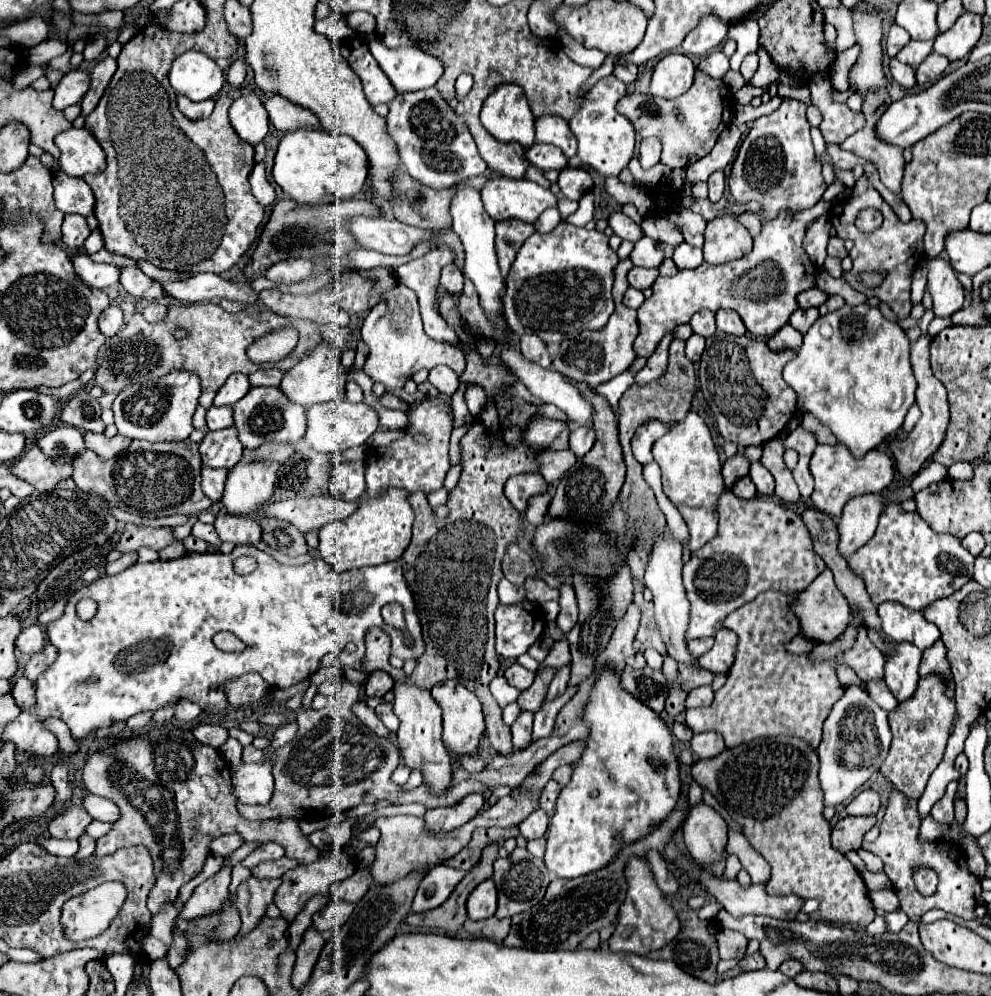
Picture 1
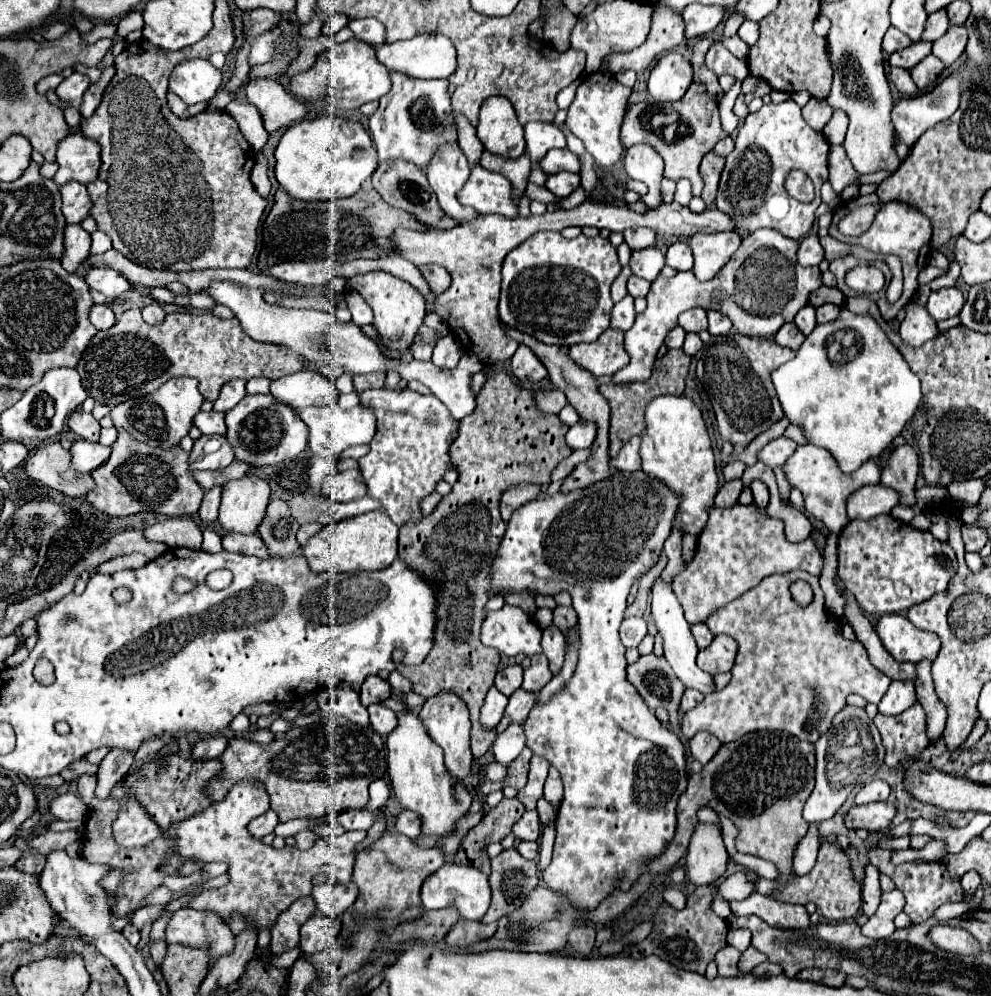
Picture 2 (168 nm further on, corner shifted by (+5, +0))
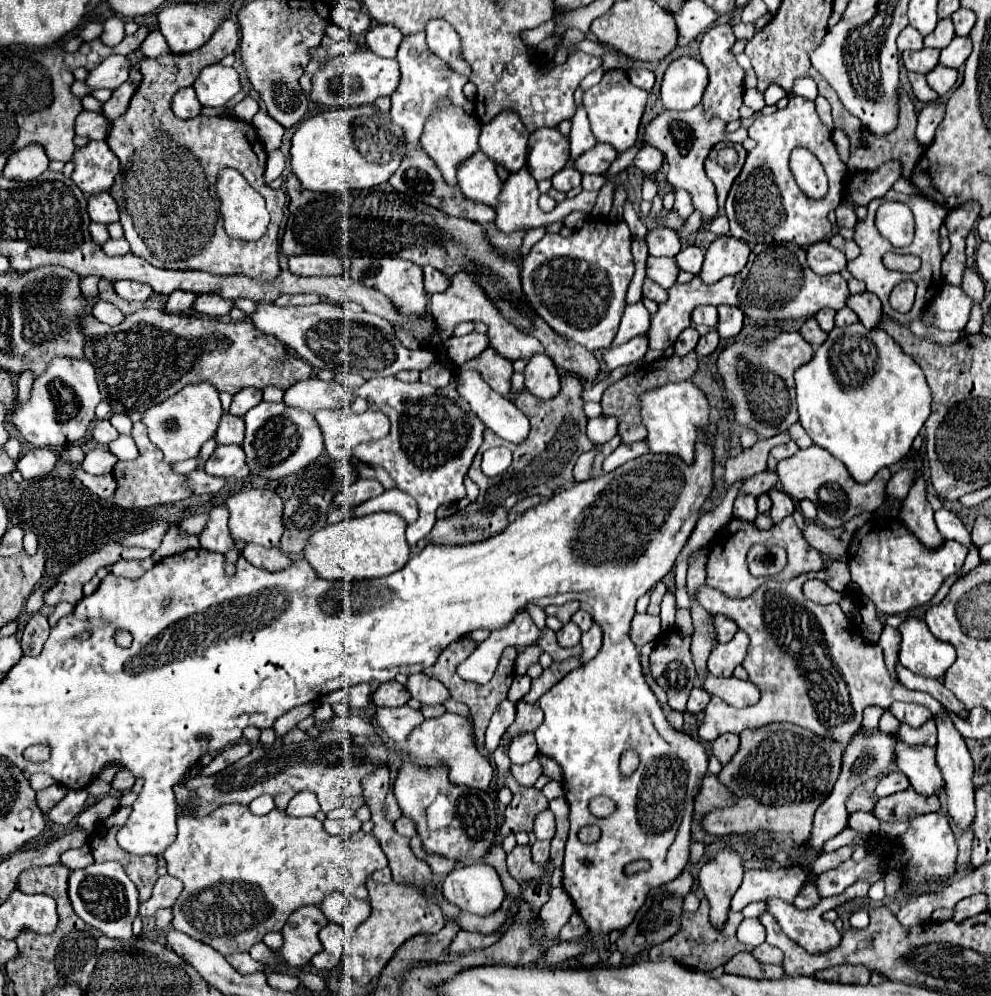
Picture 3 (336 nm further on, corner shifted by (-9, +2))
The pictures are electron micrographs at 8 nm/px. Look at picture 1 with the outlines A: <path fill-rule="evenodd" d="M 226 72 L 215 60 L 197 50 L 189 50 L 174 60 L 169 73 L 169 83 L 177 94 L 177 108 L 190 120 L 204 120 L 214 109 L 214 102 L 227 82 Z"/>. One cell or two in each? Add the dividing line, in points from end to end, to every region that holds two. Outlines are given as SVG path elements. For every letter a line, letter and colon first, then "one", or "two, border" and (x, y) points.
A: two, border (177, 95), (185, 95), (193, 101), (201, 101), (208, 98), (214, 99)

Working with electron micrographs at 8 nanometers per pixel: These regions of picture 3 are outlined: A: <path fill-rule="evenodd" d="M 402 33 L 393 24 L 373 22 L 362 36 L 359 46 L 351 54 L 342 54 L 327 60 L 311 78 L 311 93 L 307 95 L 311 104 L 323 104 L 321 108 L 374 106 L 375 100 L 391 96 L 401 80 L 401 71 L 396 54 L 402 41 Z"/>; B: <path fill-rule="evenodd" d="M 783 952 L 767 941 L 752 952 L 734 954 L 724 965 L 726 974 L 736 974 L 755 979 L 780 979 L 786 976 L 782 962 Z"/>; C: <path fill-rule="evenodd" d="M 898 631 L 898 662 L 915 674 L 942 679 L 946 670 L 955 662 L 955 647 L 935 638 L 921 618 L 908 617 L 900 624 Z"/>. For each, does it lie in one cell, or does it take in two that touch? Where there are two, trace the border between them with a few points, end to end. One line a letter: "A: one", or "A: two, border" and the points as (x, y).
A: two, border (361, 41), (377, 55), (395, 59)
B: two, border (752, 952), (759, 961), (781, 965)
C: one

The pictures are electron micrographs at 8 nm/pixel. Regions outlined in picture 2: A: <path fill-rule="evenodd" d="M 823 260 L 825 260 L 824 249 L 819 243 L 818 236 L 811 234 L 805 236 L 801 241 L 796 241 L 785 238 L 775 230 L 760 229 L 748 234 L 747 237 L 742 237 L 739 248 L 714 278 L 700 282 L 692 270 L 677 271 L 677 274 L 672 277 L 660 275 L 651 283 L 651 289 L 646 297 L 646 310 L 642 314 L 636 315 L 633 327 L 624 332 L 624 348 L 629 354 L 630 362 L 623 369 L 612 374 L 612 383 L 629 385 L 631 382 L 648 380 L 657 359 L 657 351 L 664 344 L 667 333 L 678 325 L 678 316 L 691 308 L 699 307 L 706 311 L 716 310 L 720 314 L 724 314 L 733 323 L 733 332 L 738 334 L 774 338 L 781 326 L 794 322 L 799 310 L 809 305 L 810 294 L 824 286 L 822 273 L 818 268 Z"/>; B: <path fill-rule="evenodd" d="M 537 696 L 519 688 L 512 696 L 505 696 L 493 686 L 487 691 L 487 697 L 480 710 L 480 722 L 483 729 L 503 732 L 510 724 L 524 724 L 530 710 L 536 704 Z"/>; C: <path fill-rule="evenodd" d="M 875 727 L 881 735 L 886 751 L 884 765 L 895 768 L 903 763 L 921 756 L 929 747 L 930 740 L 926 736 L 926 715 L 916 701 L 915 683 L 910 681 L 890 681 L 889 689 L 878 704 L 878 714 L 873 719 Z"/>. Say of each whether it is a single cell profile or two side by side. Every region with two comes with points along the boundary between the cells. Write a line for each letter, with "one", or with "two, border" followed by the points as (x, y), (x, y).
A: two, border (798, 241), (795, 255), (798, 263), (803, 266), (815, 265), (817, 267)
B: two, border (508, 697), (503, 713), (496, 729)
C: two, border (916, 701), (896, 715), (878, 713)

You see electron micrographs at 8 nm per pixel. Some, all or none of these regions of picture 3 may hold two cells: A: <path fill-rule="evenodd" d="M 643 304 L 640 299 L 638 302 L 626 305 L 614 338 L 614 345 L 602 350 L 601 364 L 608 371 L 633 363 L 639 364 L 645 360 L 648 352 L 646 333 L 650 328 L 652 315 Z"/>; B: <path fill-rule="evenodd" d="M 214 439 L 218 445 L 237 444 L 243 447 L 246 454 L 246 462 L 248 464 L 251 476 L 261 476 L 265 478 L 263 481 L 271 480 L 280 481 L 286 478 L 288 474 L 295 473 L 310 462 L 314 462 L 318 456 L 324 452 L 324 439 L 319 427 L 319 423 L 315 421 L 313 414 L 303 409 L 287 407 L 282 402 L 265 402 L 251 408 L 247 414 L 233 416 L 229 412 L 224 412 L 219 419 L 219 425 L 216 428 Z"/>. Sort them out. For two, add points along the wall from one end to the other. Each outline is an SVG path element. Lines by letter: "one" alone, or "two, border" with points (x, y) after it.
A: two, border (645, 335), (635, 335), (622, 343), (614, 345)
B: two, border (242, 417), (243, 438), (241, 444)

